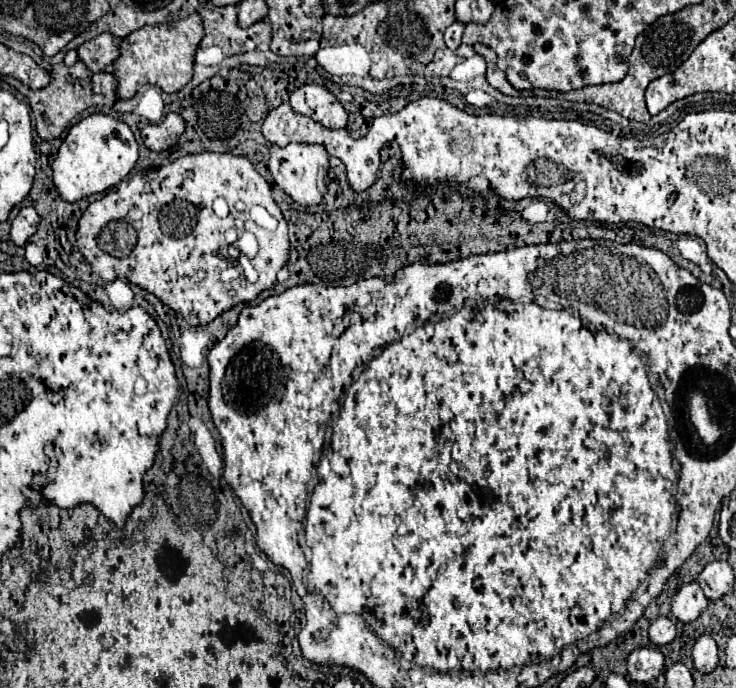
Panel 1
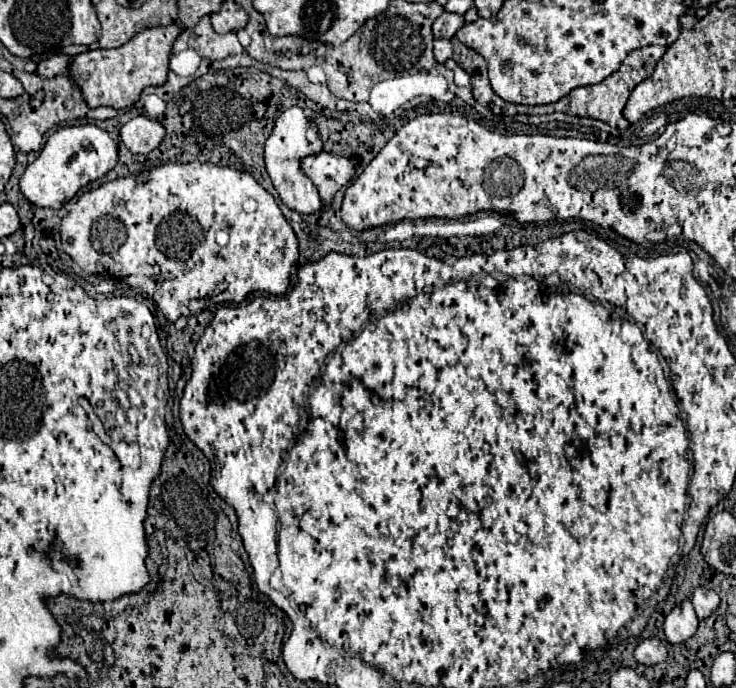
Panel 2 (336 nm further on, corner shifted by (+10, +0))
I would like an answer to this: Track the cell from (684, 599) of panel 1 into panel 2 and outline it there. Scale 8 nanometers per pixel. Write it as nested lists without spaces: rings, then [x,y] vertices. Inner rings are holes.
[[[690,600],[676,606],[664,620],[664,636],[670,644],[686,642],[698,628],[698,618]]]

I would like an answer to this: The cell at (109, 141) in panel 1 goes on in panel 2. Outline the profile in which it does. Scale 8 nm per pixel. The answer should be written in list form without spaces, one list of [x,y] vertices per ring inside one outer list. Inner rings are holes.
[[[94,124],[84,126],[64,126],[58,128],[42,148],[40,156],[28,164],[24,174],[20,176],[20,192],[30,204],[40,208],[62,208],[80,188],[88,182],[102,178],[110,172],[118,162],[118,144],[110,138],[110,134]]]

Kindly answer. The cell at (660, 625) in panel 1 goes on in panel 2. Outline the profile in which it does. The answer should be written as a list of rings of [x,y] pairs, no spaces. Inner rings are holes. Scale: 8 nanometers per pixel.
[[[646,638],[642,640],[636,650],[634,650],[634,658],[638,664],[644,664],[644,666],[656,666],[660,662],[666,660],[666,648],[660,640],[656,638]]]

